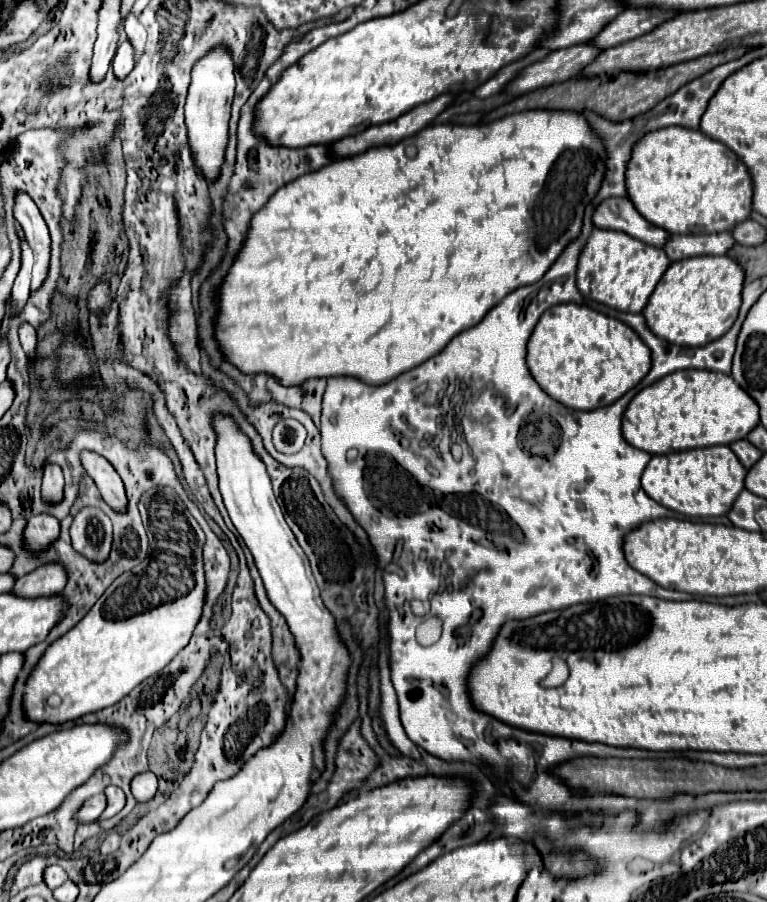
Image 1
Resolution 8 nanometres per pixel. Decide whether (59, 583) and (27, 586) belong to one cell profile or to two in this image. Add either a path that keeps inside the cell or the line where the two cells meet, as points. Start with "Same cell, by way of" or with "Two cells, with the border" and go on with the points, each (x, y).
Same cell, by way of (45, 589)

